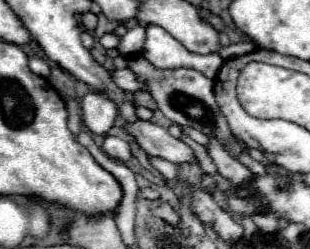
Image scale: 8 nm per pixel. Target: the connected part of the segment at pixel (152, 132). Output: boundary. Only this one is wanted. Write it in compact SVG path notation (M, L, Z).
M137 119L135 123L125 123L123 131L127 131L129 135L135 137L135 141L139 143L139 147L147 153L147 155L157 155L161 159L167 159L175 165L183 165L183 163L191 163L195 161L195 153L189 145L185 145L183 141L171 137L167 133L167 129L151 123L151 121L141 121Z

